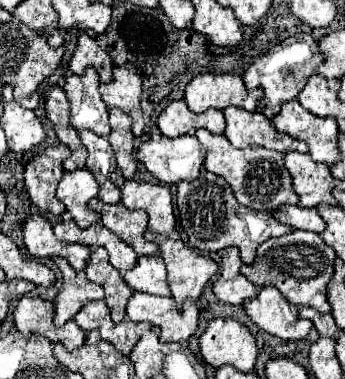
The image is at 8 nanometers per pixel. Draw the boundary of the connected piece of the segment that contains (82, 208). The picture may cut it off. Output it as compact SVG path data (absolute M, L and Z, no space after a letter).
M78 168L76 172L64 172L56 196L70 212L72 220L80 228L88 228L100 220L100 214L88 208L88 200L98 194L98 182L90 176L86 168Z

